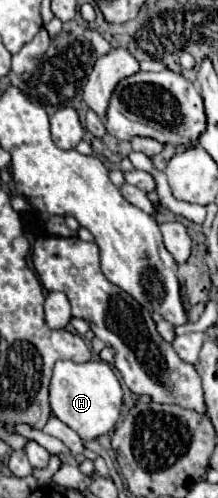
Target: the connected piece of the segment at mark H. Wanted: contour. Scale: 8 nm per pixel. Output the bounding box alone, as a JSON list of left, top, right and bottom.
[50,361,124,441]

